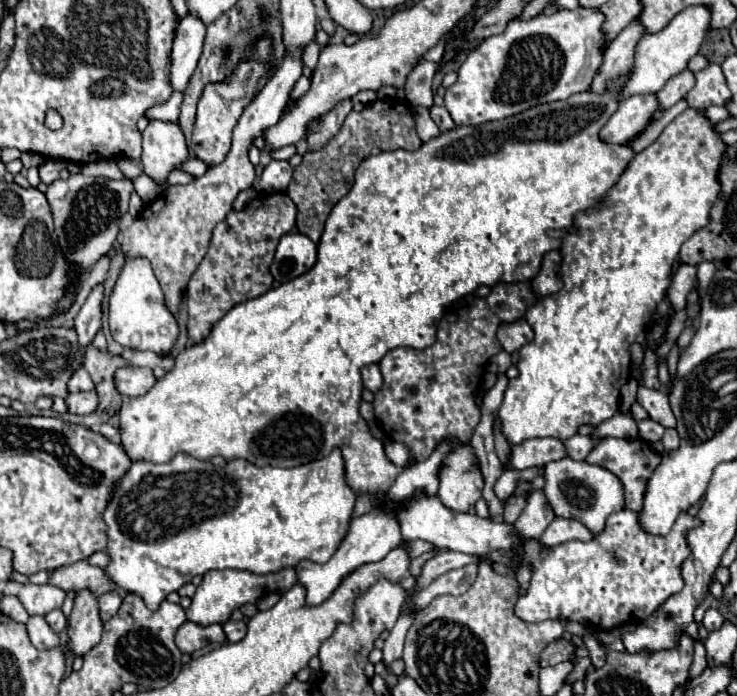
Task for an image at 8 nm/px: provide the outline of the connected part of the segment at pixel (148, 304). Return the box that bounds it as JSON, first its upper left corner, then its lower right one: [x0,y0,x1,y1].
[109,256,179,354]

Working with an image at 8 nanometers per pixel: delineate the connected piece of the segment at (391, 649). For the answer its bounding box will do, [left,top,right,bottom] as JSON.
[383,616,413,664]

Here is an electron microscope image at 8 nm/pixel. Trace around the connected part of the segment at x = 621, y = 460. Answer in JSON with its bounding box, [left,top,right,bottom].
[585,438,661,512]

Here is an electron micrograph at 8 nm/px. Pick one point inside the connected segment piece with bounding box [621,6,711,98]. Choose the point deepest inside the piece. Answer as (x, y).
(658, 57)

